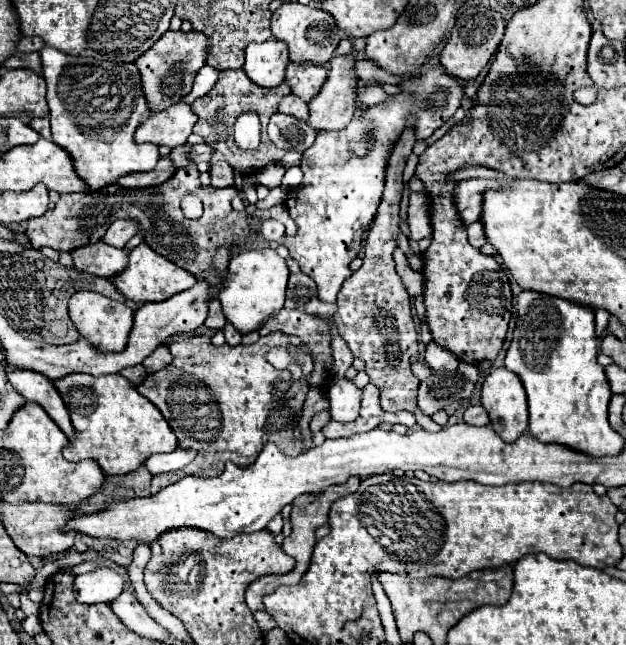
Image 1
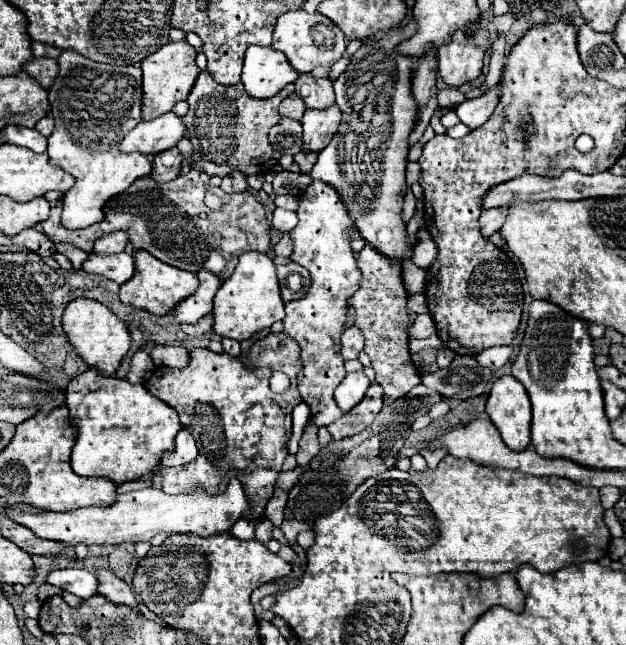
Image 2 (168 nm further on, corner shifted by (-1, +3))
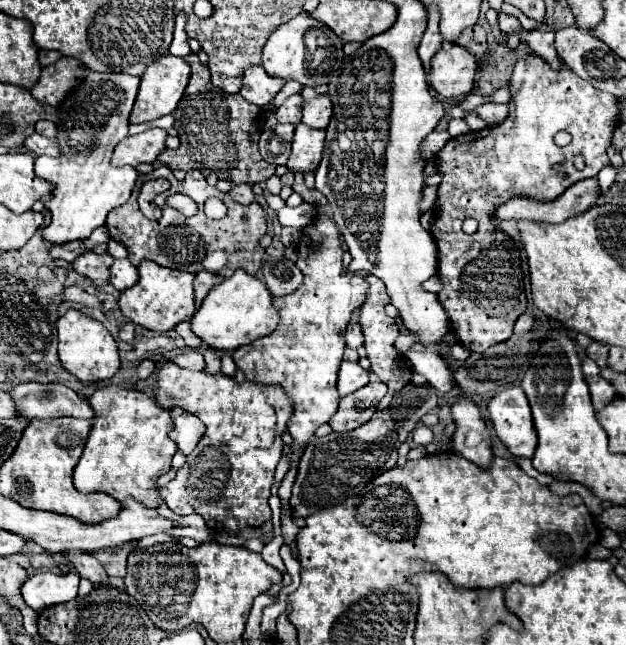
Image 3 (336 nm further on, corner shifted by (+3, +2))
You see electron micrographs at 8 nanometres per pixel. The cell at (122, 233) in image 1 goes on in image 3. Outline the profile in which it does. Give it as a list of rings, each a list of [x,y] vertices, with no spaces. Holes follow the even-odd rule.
[[[87,251],[87,253],[83,253],[81,257],[77,257],[77,259],[73,261],[73,269],[75,269],[79,275],[91,279],[93,285],[105,287],[105,285],[109,283],[111,263],[113,263],[113,257],[111,257],[111,255],[107,255],[107,253],[97,255],[97,253],[93,253],[93,251]]]

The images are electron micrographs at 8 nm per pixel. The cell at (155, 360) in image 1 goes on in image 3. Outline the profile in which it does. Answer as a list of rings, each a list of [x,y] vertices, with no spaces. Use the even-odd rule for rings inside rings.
[[[183,351],[181,355],[177,355],[173,359],[173,363],[179,365],[179,367],[193,369],[193,371],[203,371],[205,369],[205,361],[203,361],[201,351]]]

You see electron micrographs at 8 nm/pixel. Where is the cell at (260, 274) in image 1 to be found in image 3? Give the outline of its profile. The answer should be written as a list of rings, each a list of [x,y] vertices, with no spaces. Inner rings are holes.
[[[237,269],[233,277],[215,285],[213,291],[207,293],[201,307],[191,317],[191,331],[215,351],[235,351],[241,345],[249,345],[255,339],[267,337],[275,331],[279,323],[279,313],[271,303],[271,293],[265,283],[257,277],[247,275],[243,269]]]

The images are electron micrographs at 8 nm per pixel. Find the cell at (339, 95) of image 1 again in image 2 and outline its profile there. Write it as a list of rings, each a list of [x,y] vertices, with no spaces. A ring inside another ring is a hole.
[[[331,104],[329,108],[323,110],[307,108],[301,118],[301,124],[303,124],[303,150],[321,152],[335,136],[341,124],[341,108],[337,108],[337,104]]]

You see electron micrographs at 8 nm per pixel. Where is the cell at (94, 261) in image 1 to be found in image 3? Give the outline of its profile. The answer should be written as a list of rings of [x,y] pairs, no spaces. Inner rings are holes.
[[[115,259],[115,263],[111,265],[111,285],[117,291],[125,291],[133,287],[133,283],[137,281],[139,281],[137,267],[131,265],[129,259]]]

